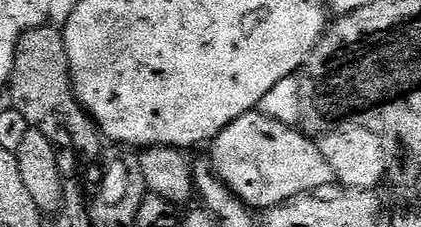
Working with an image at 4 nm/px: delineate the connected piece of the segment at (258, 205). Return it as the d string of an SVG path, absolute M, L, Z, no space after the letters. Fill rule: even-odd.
M257 111L246 113L240 119L228 123L228 127L224 127L224 131L220 131L220 135L216 135L214 140L209 142L209 149L208 160L214 174L226 184L232 195L239 197L254 211L273 209L274 206L282 205L294 197L310 195L315 191L325 190L322 189L325 185L335 184L332 167L328 167L328 159L320 155L317 140L307 137L297 128L276 123L276 119L268 119Z

